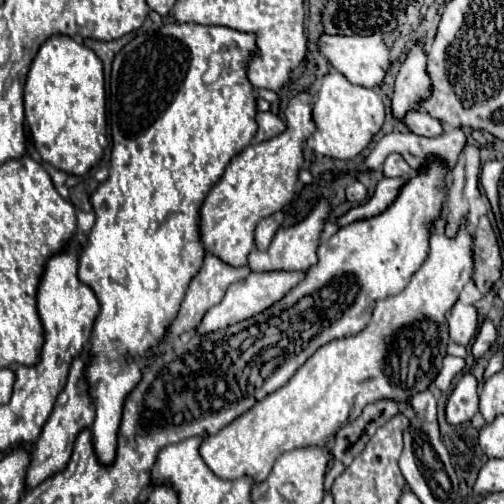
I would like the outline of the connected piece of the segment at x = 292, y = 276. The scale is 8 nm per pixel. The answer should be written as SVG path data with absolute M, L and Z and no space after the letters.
M273 270L273 272L251 272L247 278L231 284L223 296L223 300L213 306L201 320L199 324L199 334L205 334L205 332L215 332L215 330L221 330L221 328L227 328L231 324L237 324L241 320L247 320L263 310L267 310L269 306L273 306L275 302L279 302L289 290L293 290L301 280L305 278L305 272L301 270L293 270L293 272L287 272L287 270Z

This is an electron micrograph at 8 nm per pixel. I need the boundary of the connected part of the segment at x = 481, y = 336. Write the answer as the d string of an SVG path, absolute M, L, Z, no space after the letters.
M485 320L483 326L479 328L477 336L475 336L475 342L473 342L473 348L471 348L473 356L481 358L481 356L489 354L493 350L495 342L497 342L497 330L495 330L495 326L493 326L491 320Z

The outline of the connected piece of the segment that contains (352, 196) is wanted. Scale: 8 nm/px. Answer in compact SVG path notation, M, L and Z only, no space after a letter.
M353 179L348 184L345 192L347 199L351 202L363 203L368 198L368 191L366 186L356 179Z

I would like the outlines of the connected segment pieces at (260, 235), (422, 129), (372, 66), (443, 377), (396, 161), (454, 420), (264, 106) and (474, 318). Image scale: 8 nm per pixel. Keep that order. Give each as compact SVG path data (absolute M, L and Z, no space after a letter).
M277 212L277 214L271 214L267 218L263 218L259 224L257 224L257 230L255 230L255 244L259 250L267 250L277 228L281 226L283 222L283 212Z
M417 110L417 112L409 112L409 116L405 116L403 124L417 136L441 136L443 134L443 126L439 120L431 118L427 112Z
M379 34L373 36L319 36L319 50L323 56L327 56L329 64L339 70L351 84L363 86L363 88L375 88L383 84L383 78L391 64L391 54L387 44L381 40Z
M447 356L443 360L443 368L439 372L439 376L435 378L435 386L439 386L443 392L451 388L453 378L463 370L465 366L465 358L457 358L457 356Z
M391 154L385 164L383 164L383 172L385 176L389 178L395 178L395 176L409 176L411 174L411 166L403 160L401 154Z
M465 374L455 390L447 400L447 422L449 424L463 424L471 420L479 412L479 394L477 394L477 380L473 374Z
M257 96L257 108L263 110L263 112L257 112L257 134L255 134L255 142L261 142L261 140L269 140L273 136L277 136L277 132L283 132L285 130L285 122L269 112L269 102L263 100L261 96Z
M457 302L447 312L447 320L449 320L449 330L451 330L451 336L453 336L453 342L469 344L471 338L475 336L475 332L477 332L479 310L473 304Z

